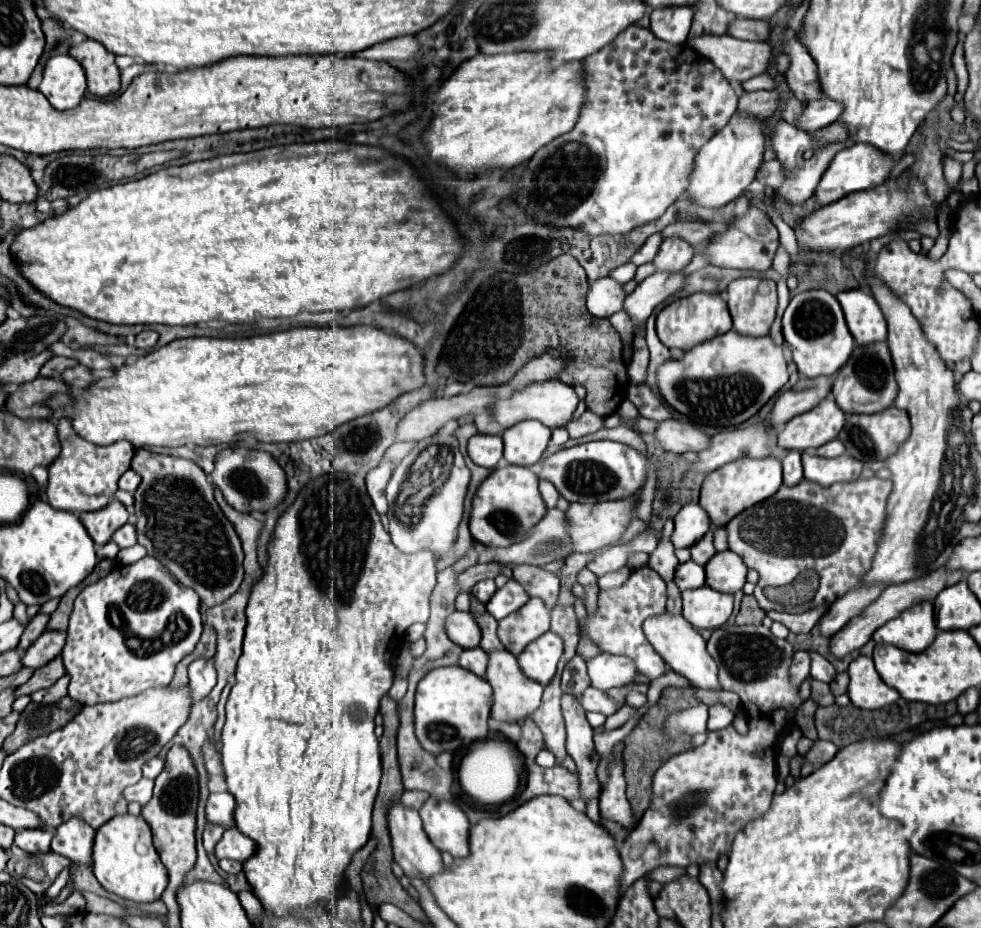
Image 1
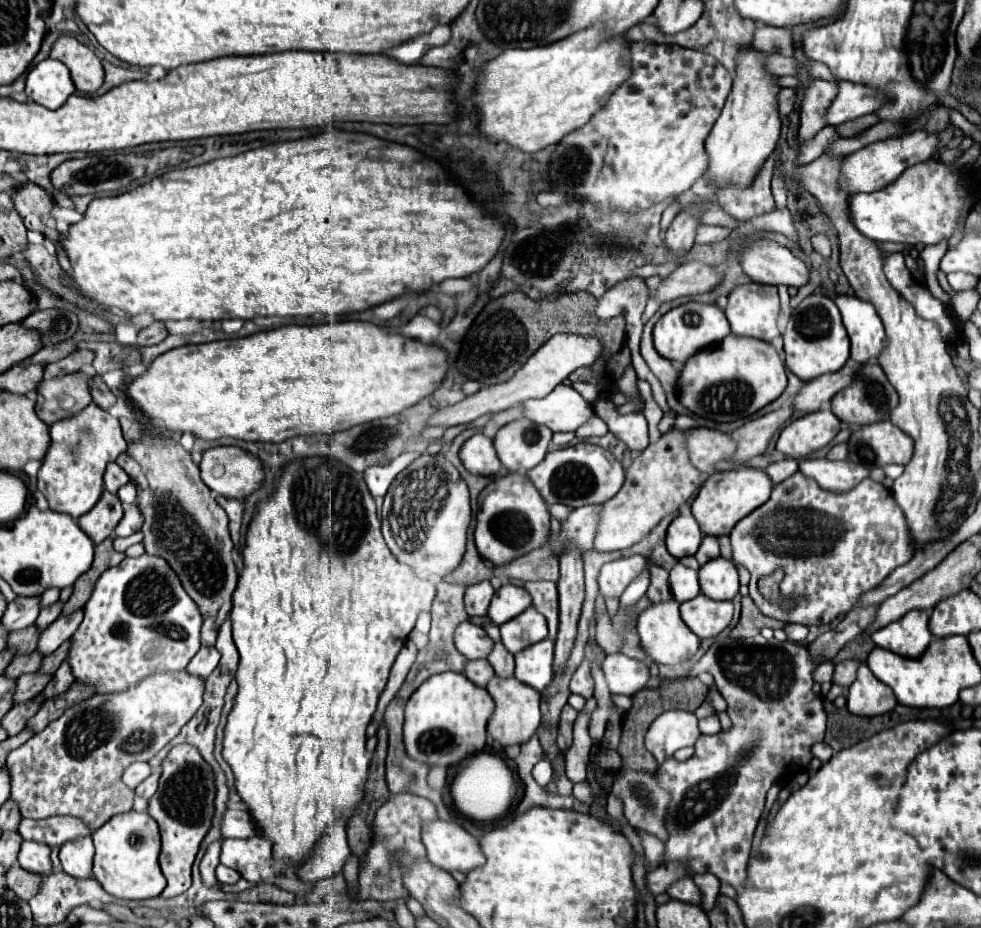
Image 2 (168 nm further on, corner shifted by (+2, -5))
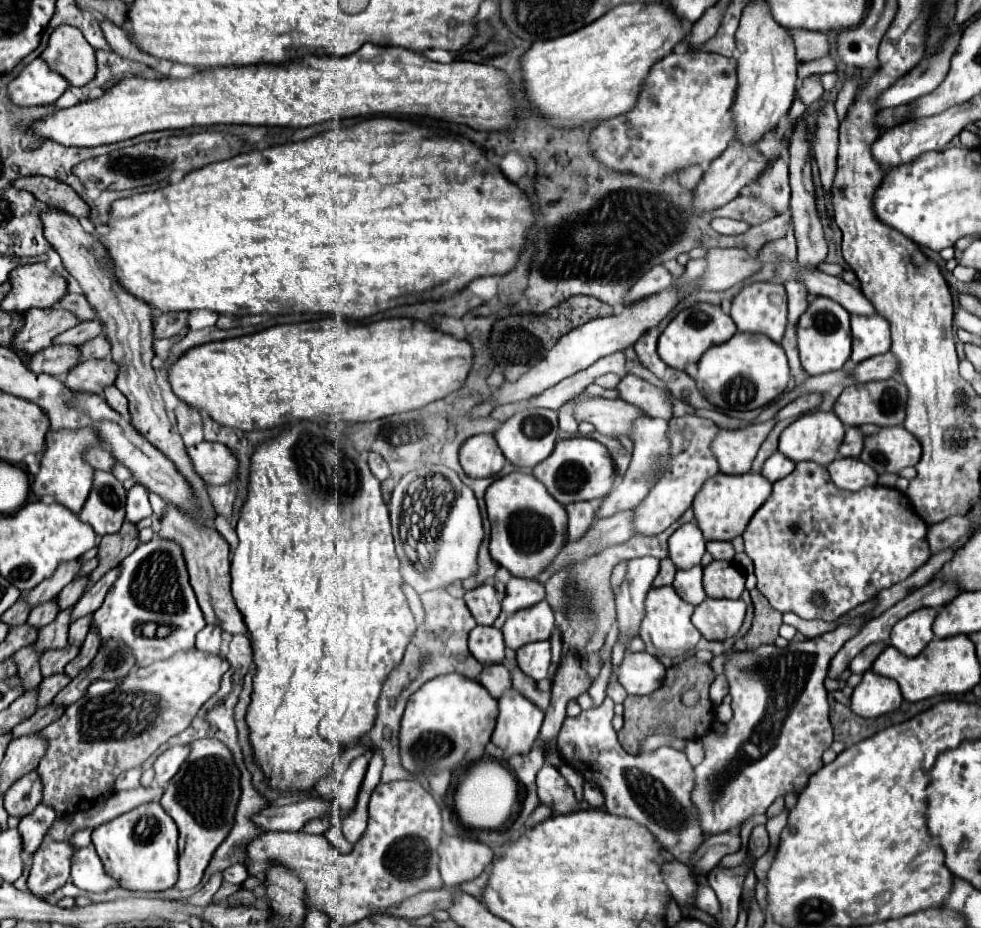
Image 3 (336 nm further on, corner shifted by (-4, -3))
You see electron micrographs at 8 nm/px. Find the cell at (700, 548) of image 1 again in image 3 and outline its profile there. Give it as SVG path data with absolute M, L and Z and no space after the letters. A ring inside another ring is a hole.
M708 541L706 551L714 557L714 560L732 561L734 547L730 541Z

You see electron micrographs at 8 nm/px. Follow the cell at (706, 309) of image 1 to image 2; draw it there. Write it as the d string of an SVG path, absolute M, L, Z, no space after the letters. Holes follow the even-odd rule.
M690 301L670 309L666 315L660 317L660 321L654 325L654 347L662 357L684 363L688 357L692 357L700 349L722 341L726 335L730 335L730 323L724 311L720 311L716 305Z

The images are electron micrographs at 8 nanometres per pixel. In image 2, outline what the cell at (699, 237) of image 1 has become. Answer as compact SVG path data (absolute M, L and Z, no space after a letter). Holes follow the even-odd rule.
M700 225L696 241L698 243L714 243L714 241L724 241L732 231L726 227L714 227L714 225Z

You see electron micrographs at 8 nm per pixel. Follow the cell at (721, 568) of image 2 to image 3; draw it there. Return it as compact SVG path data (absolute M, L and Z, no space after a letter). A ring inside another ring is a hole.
M712 561L704 567L704 591L716 599L738 599L744 591L744 575L730 561Z

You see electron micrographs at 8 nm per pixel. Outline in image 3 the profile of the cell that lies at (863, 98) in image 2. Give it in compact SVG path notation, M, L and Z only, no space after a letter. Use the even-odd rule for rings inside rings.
M960 33L948 35L948 39L944 39L936 55L922 59L918 67L914 67L910 73L900 77L892 87L884 89L876 99L878 109L908 105L912 99L918 99L920 95L934 91L944 81L944 75L948 73L948 63L958 47L958 39Z

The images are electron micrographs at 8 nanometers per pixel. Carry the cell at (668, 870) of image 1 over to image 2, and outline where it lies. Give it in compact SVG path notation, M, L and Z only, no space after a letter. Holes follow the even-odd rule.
M682 877L680 881L676 881L670 889L668 895L672 899L678 899L682 903L692 903L692 905L702 905L702 891L696 887L696 883L692 881L692 877Z

